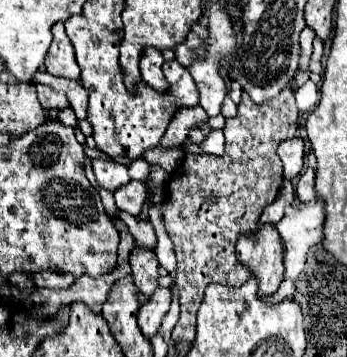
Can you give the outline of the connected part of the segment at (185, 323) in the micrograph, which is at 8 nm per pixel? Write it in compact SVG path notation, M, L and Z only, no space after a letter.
M294 79L288 81L286 89L272 101L264 105L256 105L246 91L242 91L242 101L238 105L238 115L226 119L224 137L226 137L226 153L222 156L212 154L186 153L184 161L170 175L166 201L164 201L164 223L166 231L174 243L176 251L176 287L180 295L180 319L172 331L172 341L192 341L196 335L196 313L202 303L204 287L208 283L224 283L224 285L240 285L244 283L252 271L236 259L234 243L242 231L250 231L260 213L268 203L274 201L284 177L282 177L282 161L276 155L276 147L284 139L296 137L298 109L294 103Z

